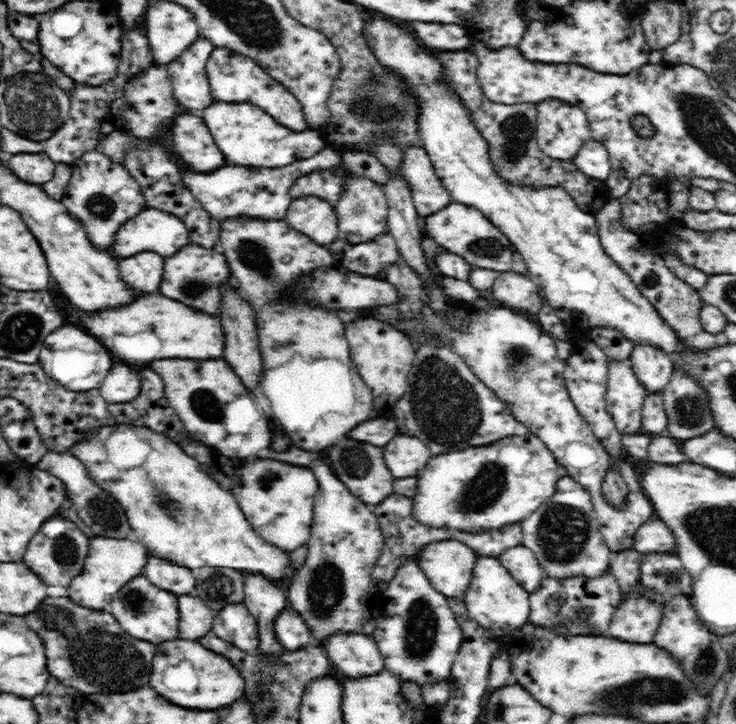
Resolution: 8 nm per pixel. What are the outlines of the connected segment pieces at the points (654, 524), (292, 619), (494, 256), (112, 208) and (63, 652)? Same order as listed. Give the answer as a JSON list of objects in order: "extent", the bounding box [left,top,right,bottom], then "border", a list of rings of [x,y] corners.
[{"extent":[633,518,675,555],"border":[[[650,518],[644,521],[640,528],[636,530],[633,548],[643,555],[653,552],[675,552],[674,533],[668,530],[662,519]]]},{"extent":[275,611,313,651],"border":[[[283,611],[275,620],[276,636],[288,651],[296,651],[310,645],[313,638],[304,619],[294,612]]]},{"extent":[423,202,528,276],"border":[[[453,202],[424,218],[423,233],[444,250],[461,256],[473,268],[522,273],[528,276],[526,262],[512,242],[476,208]]]},{"extent":[60,148,146,248],"border":[[[98,148],[85,152],[70,165],[72,174],[60,202],[83,224],[96,248],[110,248],[121,224],[132,220],[146,208],[143,188],[124,164]]]},{"extent":[24,598,158,699],"border":[[[48,598],[24,620],[44,640],[51,676],[80,692],[84,699],[97,693],[125,694],[149,686],[158,645],[130,636],[108,610],[82,608],[68,598]]]}]

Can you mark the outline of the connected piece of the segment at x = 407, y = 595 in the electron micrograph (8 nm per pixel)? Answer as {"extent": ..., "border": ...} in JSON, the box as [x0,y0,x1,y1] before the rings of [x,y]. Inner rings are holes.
{"extent":[372,556,464,686],"border":[[[417,556],[397,566],[387,590],[376,603],[380,616],[372,634],[384,668],[391,669],[404,682],[419,686],[447,682],[464,635],[448,599],[432,587]]]}

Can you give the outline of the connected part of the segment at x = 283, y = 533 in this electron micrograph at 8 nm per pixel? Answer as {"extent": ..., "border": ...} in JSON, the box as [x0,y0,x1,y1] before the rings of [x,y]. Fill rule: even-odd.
{"extent":[232,455,318,553],"border":[[[259,455],[244,460],[232,492],[248,522],[264,540],[289,553],[307,544],[311,535],[318,482],[308,468]]]}

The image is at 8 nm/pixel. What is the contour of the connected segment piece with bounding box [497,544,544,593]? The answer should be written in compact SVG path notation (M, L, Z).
M522 544L516 545L505 549L497 558L514 580L519 581L529 593L533 593L540 586L544 572L531 548Z

